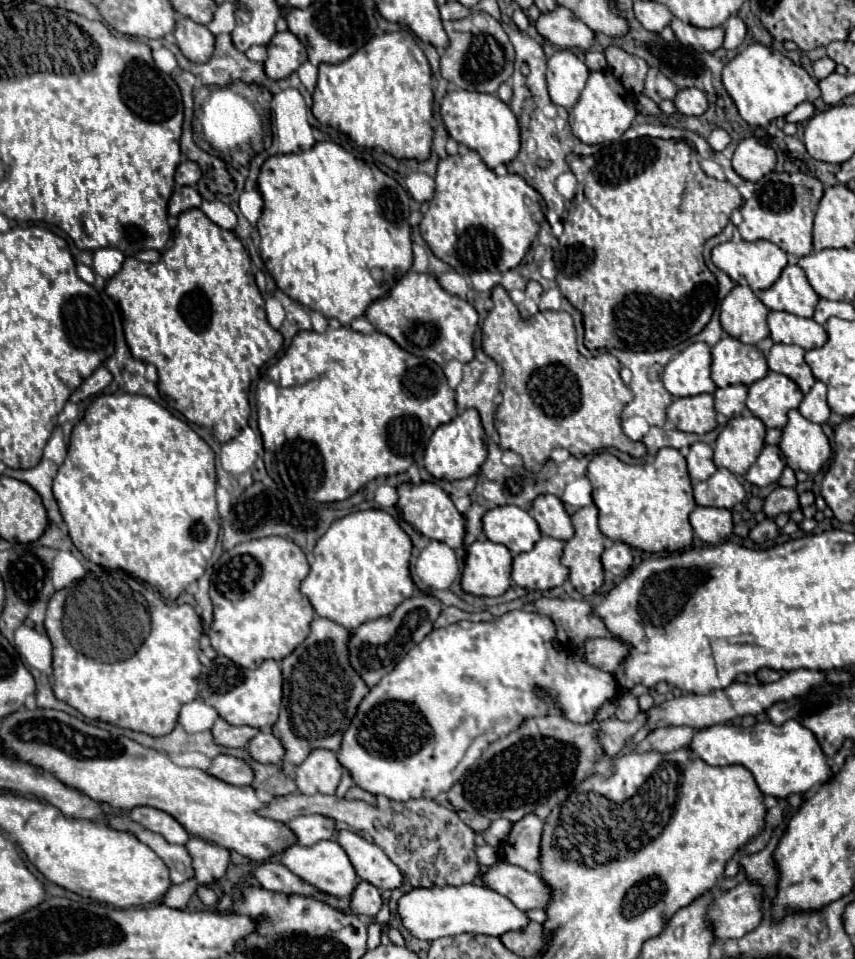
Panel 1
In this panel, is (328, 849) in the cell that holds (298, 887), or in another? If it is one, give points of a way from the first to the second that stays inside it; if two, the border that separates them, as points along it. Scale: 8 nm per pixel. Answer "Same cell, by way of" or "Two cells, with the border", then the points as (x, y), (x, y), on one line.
Two cells, with the border (281, 863), (298, 879), (301, 879), (305, 884), (309, 884), (309, 886), (313, 886), (319, 892), (338, 899), (349, 899)

